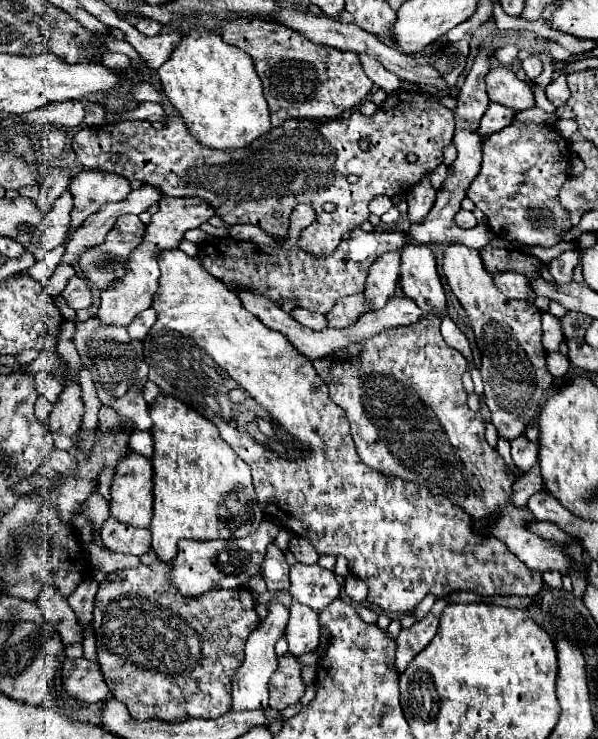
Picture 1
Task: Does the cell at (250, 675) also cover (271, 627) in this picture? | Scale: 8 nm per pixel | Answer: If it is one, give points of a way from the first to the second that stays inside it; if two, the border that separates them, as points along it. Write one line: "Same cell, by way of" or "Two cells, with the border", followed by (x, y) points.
Same cell, by way of (258, 651)

